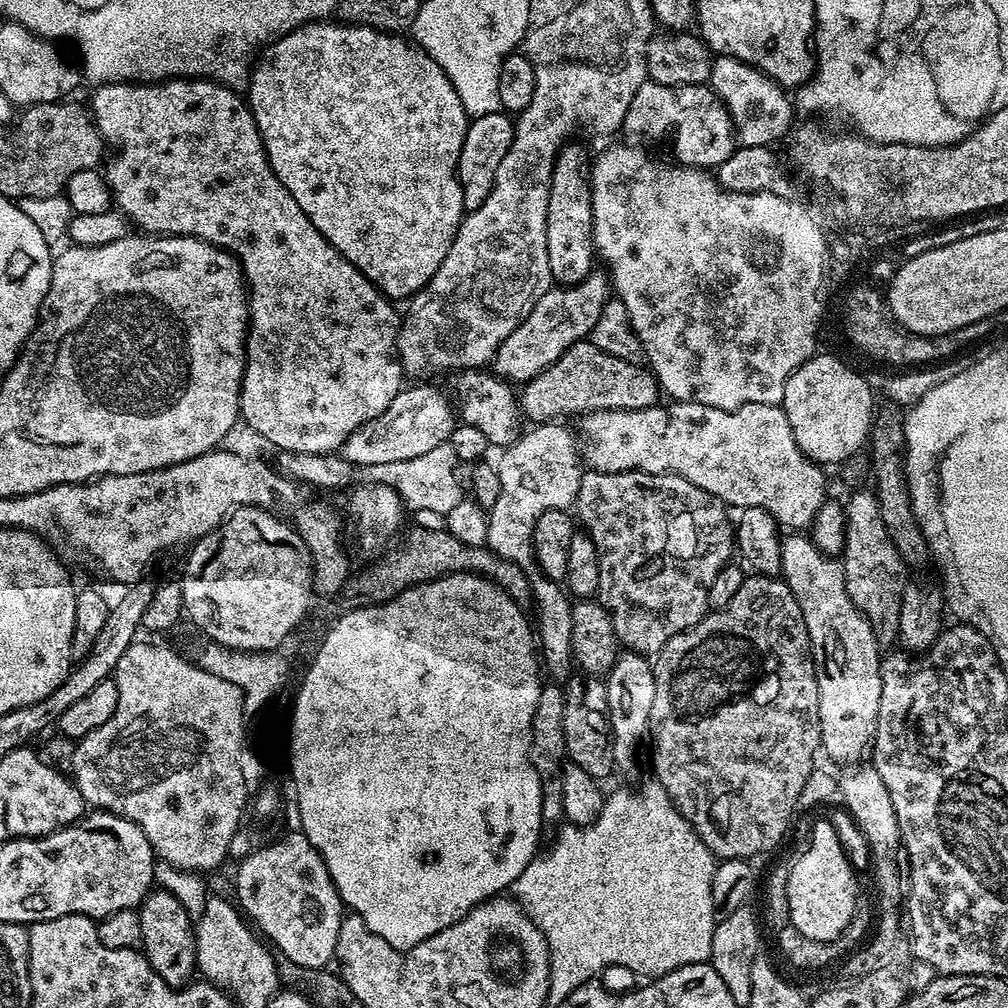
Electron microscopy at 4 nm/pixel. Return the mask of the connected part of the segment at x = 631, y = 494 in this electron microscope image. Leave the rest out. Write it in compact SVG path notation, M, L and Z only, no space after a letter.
M585 471L580 477L578 494L574 505L575 515L580 515L579 523L584 523L583 531L596 544L598 558L600 559L600 591L598 599L600 605L610 614L610 622L614 622L617 641L629 652L641 654L659 654L679 632L685 632L688 628L694 627L709 611L708 591L710 582L730 563L734 556L734 524L728 515L729 509L717 496L712 496L706 490L694 486L686 478L675 474L650 474L649 472L593 472Z

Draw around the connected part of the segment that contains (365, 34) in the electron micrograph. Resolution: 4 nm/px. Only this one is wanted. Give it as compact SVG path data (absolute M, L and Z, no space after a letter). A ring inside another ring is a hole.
M313 22L302 24L292 32L272 41L261 51L258 63L253 67L251 77L246 85L246 103L252 110L260 137L264 139L264 152L268 156L274 174L290 190L294 202L302 206L306 218L312 225L341 252L345 258L363 274L368 281L383 292L389 300L407 301L428 285L430 278L438 270L442 258L450 250L460 228L460 221L466 213L462 202L462 186L456 167L460 161L462 142L466 138L466 130L470 118L462 106L462 98L454 90L450 78L411 39L400 34L379 32L373 28L360 28L356 24L339 22Z

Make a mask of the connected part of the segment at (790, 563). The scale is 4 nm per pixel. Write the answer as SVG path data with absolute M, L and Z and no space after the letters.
M792 534L792 536L783 541L780 545L780 570L782 579L790 586L790 590L794 594L794 598L798 602L798 606L804 615L806 622L806 630L808 637L812 643L812 661L816 667L816 681L818 682L818 706L816 713L820 719L820 747L823 755L828 755L830 759L837 760L840 764L848 764L844 766L856 766L861 763L860 760L869 755L872 747L872 740L876 737L876 715L878 714L878 706L880 705L880 695L882 694L882 678L880 677L880 662L882 659L881 645L876 643L876 636L872 632L872 628L868 625L868 619L854 606L854 602L850 598L850 594L846 594L846 582L844 581L844 566L839 559L833 558L829 553L823 552L821 548L816 547L811 539L804 534Z

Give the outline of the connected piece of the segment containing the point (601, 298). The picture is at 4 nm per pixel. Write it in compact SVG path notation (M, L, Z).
M593 270L584 280L567 286L553 286L526 314L526 318L498 346L490 361L490 368L500 379L509 382L527 382L546 370L570 346L591 337L594 322L602 314L602 306L610 299L610 281L603 271Z

